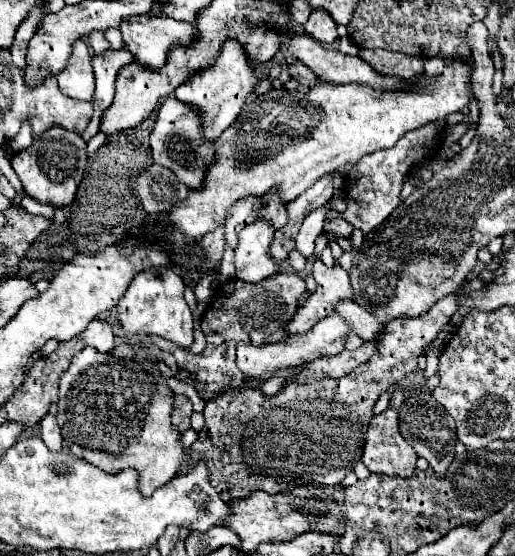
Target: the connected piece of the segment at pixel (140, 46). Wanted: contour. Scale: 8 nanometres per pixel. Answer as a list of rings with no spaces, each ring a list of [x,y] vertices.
[[[136,16],[126,18],[120,26],[124,36],[124,48],[132,50],[136,56],[136,62],[144,64],[146,68],[162,68],[166,64],[168,52],[176,46],[190,46],[194,40],[198,40],[198,30],[190,22],[178,22],[172,18],[150,18],[150,16]]]

